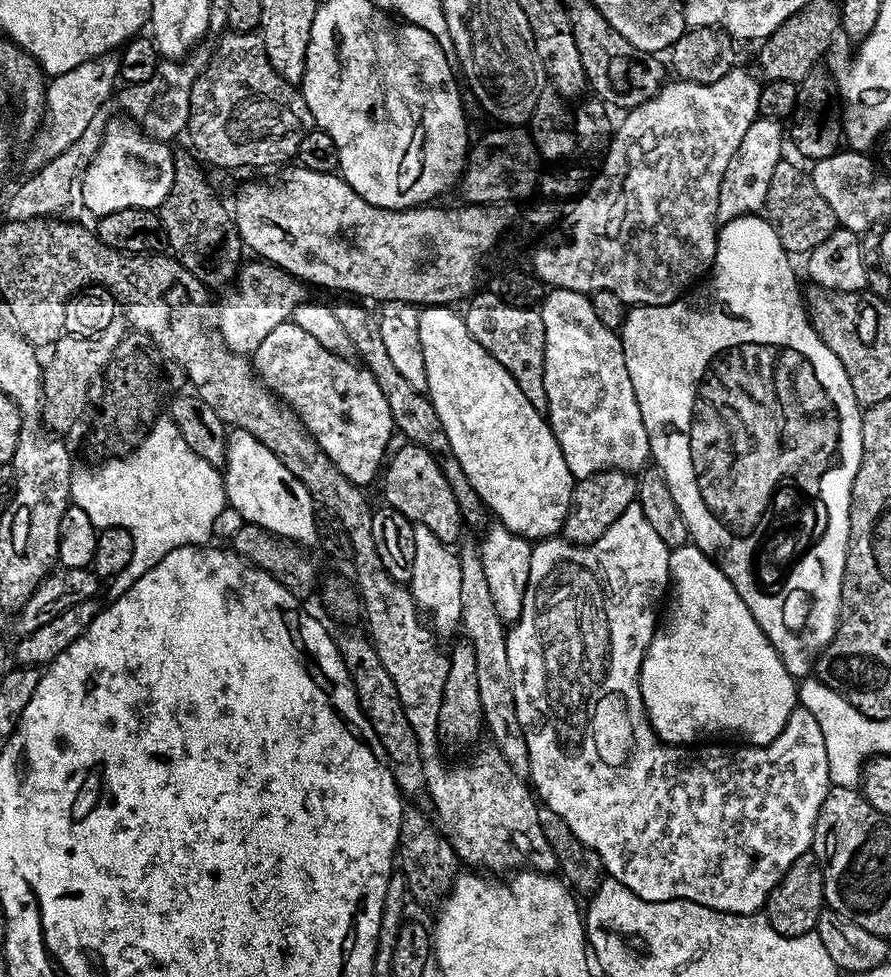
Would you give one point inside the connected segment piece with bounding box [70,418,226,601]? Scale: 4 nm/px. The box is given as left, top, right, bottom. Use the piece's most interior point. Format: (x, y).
(165, 496)

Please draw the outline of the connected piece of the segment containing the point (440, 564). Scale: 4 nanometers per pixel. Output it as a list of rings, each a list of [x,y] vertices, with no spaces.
[[[421,524],[414,527],[414,570],[410,591],[416,606],[430,621],[437,633],[452,632],[461,627],[462,614],[462,566],[460,557],[449,545],[443,544],[430,530]]]

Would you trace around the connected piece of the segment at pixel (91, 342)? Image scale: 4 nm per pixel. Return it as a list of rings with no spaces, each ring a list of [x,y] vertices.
[[[115,318],[106,330],[96,336],[76,337],[61,335],[55,344],[51,345],[52,352],[42,364],[42,394],[44,402],[40,405],[39,417],[43,427],[52,434],[68,432],[84,416],[84,411],[90,408],[87,391],[90,384],[101,379],[104,367],[110,362],[118,342],[126,335],[126,324],[123,319]]]

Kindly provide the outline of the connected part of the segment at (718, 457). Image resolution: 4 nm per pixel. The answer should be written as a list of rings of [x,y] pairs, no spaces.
[[[753,214],[727,221],[719,229],[716,260],[710,269],[712,301],[709,304],[695,304],[689,298],[681,298],[673,304],[662,306],[638,304],[629,307],[618,335],[626,354],[626,370],[630,370],[630,382],[638,398],[638,410],[642,410],[651,459],[655,467],[664,471],[670,494],[674,494],[674,502],[678,502],[678,510],[682,510],[682,518],[686,518],[691,543],[701,548],[724,571],[734,590],[738,590],[742,602],[746,602],[754,622],[758,622],[782,658],[786,670],[794,678],[803,678],[813,671],[821,650],[834,638],[836,627],[840,625],[840,595],[848,553],[852,483],[858,474],[864,451],[861,405],[854,398],[854,390],[842,362],[834,350],[818,338],[814,326],[808,321],[806,300],[788,260],[791,260],[790,254],[782,246],[771,220]]]

